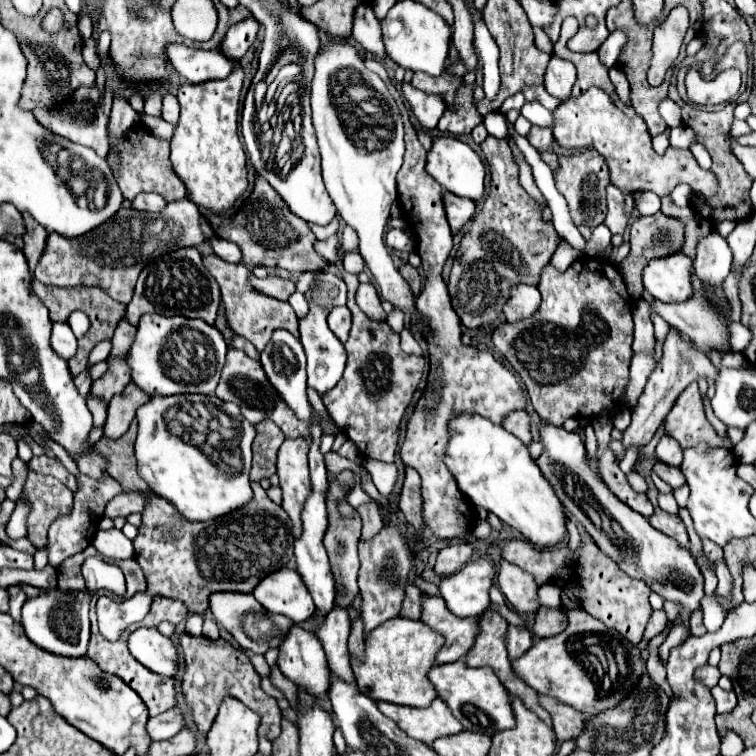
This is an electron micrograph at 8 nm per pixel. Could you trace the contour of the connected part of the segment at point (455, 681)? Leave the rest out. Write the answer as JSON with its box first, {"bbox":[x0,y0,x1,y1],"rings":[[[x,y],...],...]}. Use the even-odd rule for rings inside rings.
{"bbox":[428,660,516,736],"rings":[[[462,660],[452,664],[440,664],[434,666],[428,674],[432,684],[438,690],[438,696],[450,706],[452,714],[462,722],[464,730],[468,732],[482,732],[488,736],[494,736],[500,730],[508,730],[516,726],[514,710],[512,710],[512,698],[508,690],[500,684],[500,680],[494,676],[492,668],[470,668]]]}

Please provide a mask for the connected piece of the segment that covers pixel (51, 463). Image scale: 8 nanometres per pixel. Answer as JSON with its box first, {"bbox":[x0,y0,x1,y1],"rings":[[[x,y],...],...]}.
{"bbox":[29,455,76,492],"rings":[[[46,455],[33,456],[29,462],[30,468],[36,470],[36,472],[44,475],[53,476],[58,478],[62,484],[66,484],[72,492],[76,492],[76,478],[64,468],[64,464],[56,458],[48,457]]]}

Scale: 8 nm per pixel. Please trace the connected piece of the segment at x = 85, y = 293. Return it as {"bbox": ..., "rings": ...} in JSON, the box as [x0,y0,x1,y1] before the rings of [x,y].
{"bbox":[32,280,124,376],"rings":[[[32,280],[32,290],[36,292],[36,296],[44,302],[44,306],[49,310],[49,316],[52,322],[66,322],[70,314],[74,310],[82,310],[88,318],[90,318],[90,334],[86,334],[84,338],[78,340],[78,350],[74,358],[68,360],[68,366],[70,366],[70,372],[72,376],[78,376],[80,372],[84,372],[88,368],[88,354],[90,350],[102,342],[102,340],[108,340],[112,338],[114,334],[114,328],[116,324],[122,320],[124,316],[124,304],[112,300],[102,288],[86,288],[86,286],[68,286],[68,288],[58,288],[58,286],[46,286],[38,280]]]}

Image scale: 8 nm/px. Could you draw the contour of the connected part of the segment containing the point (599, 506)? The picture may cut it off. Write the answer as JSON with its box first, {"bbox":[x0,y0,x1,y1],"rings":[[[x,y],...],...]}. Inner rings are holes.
{"bbox":[536,424,704,662],"rings":[[[542,424],[540,434],[542,434],[542,444],[546,446],[546,452],[536,460],[536,464],[540,466],[544,476],[554,484],[556,494],[566,506],[568,514],[574,516],[588,530],[588,534],[594,538],[598,548],[606,552],[628,576],[642,578],[652,591],[658,592],[664,600],[674,600],[682,606],[678,614],[678,620],[680,620],[678,626],[668,634],[666,642],[660,646],[660,660],[666,662],[670,650],[674,648],[674,642],[682,642],[686,636],[690,636],[690,628],[688,628],[690,614],[696,608],[700,608],[700,600],[704,597],[704,578],[694,556],[690,554],[690,550],[682,548],[676,540],[652,528],[648,518],[634,512],[630,506],[620,502],[610,492],[610,488],[590,468],[590,460],[588,460],[580,434],[554,428],[550,424]],[[614,522],[620,524],[620,528],[614,528]],[[672,574],[688,576],[692,580],[691,590],[686,592],[678,586],[677,581],[672,582],[670,580]]]}

